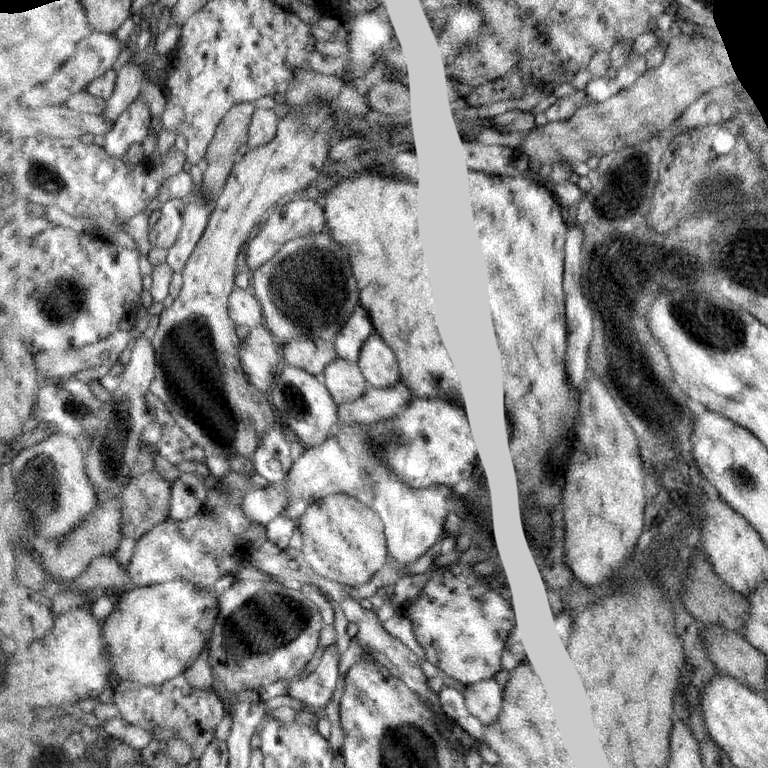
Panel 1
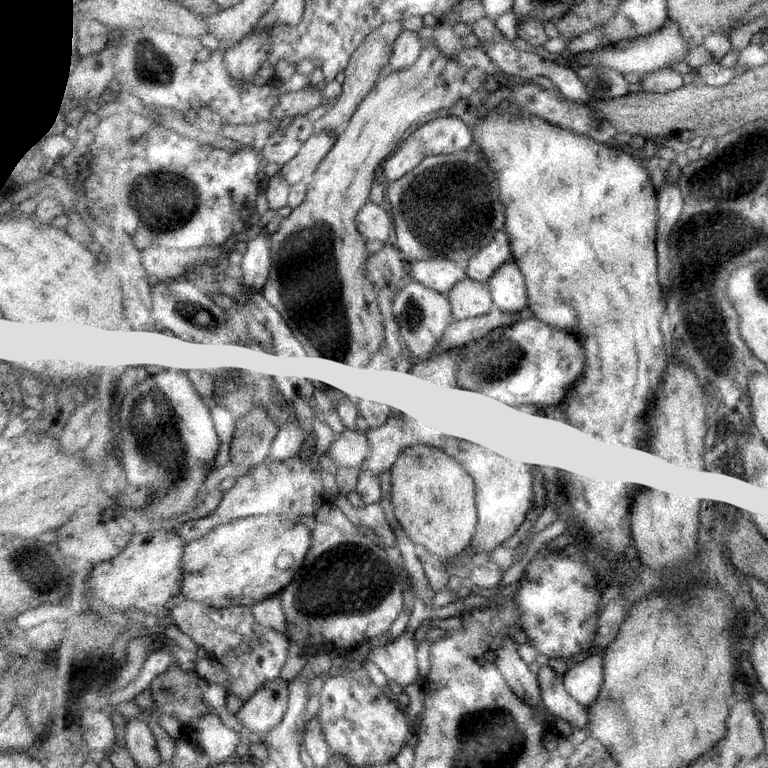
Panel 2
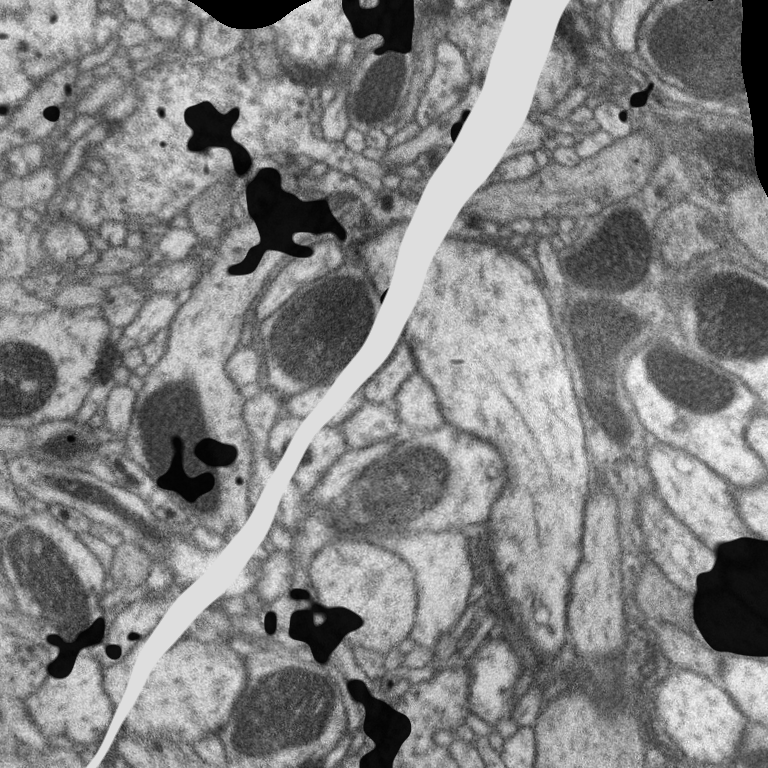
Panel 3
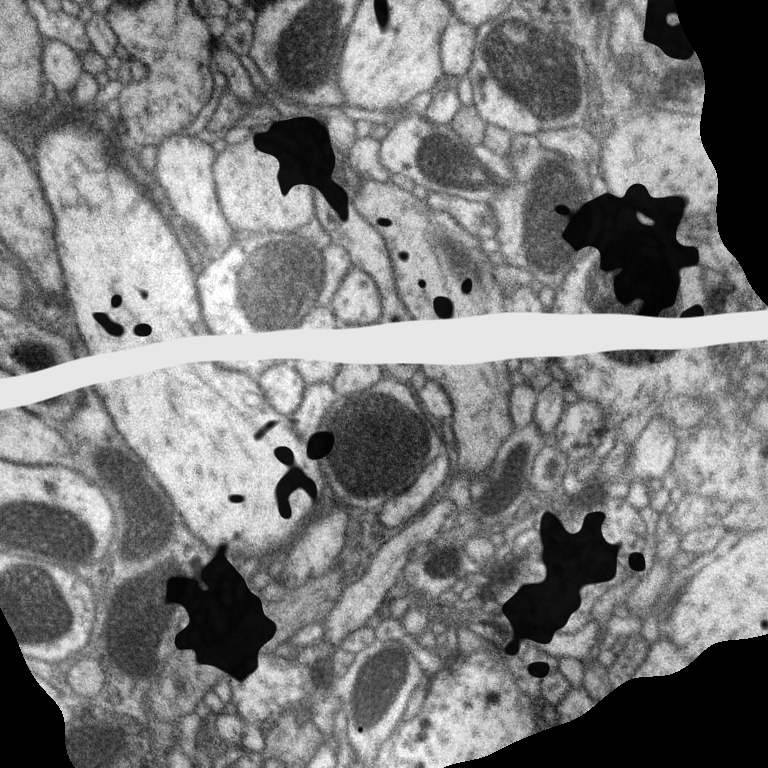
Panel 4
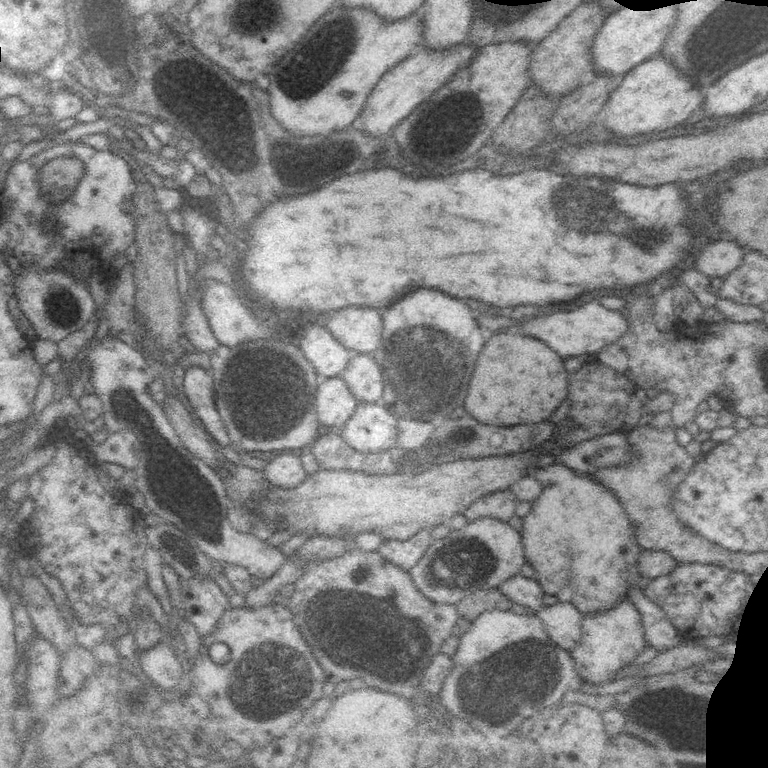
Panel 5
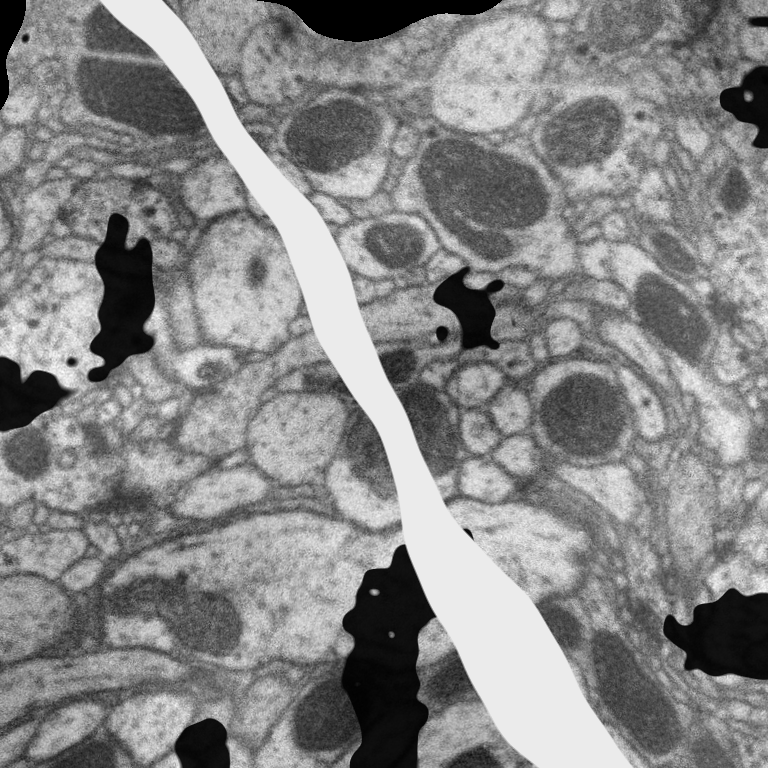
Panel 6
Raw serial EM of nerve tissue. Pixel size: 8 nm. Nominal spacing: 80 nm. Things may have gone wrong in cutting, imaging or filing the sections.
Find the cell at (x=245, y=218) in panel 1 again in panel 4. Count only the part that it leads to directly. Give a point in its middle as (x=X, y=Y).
(x=442, y=277)

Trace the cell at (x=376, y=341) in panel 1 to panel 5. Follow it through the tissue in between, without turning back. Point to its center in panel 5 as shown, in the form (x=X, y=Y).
(x=358, y=327)

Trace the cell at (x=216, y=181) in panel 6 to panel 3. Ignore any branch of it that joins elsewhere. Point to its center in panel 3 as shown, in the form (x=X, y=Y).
(x=74, y=703)

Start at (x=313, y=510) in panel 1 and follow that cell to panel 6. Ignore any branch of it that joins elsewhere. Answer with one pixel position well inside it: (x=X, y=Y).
(x=295, y=436)

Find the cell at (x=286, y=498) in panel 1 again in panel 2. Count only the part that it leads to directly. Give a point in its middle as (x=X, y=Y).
(x=352, y=449)

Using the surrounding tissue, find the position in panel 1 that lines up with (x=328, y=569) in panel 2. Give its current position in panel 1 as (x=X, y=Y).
(x=246, y=619)

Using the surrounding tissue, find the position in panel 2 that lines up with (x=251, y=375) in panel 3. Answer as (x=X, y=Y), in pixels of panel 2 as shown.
(x=381, y=233)

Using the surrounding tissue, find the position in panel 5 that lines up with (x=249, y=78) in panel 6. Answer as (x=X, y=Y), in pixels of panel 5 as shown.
(x=597, y=731)

